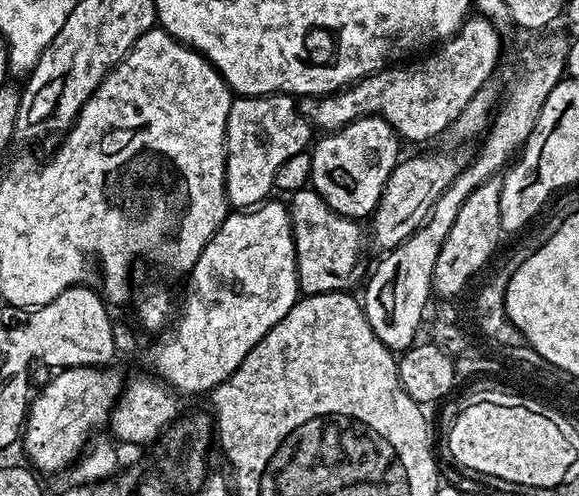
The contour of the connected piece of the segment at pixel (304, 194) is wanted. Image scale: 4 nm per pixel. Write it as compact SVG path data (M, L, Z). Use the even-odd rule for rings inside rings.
M311 187L297 189L291 194L290 212L301 294L351 290L360 273L361 222L334 211L320 192Z

